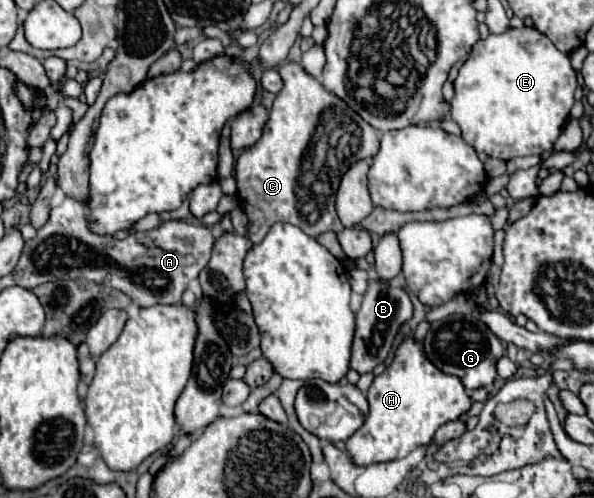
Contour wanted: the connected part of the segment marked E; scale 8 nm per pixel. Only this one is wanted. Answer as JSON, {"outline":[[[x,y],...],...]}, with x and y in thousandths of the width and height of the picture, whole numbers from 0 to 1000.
{"outline":[[[901,54],[857,58],[857,66],[823,70],[816,82],[803,82],[793,98],[786,127],[776,135],[766,159],[766,195],[759,199],[759,239],[776,255],[776,275],[803,303],[837,319],[864,319],[880,311],[907,311],[928,299],[938,283],[951,239],[965,215],[965,183],[971,175],[968,143],[951,106],[944,106],[924,74]]]}

